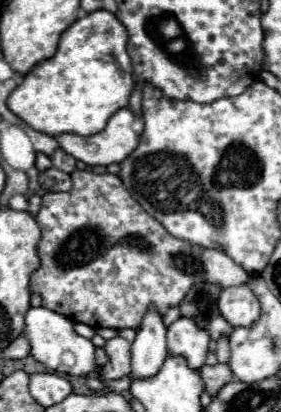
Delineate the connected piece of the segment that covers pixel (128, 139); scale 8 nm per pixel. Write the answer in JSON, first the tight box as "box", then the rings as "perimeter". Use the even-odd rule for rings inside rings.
{"box":[57,109,139,165],"perimeter":[[[119,109],[107,123],[107,127],[91,137],[81,137],[73,133],[59,135],[57,141],[63,151],[87,165],[111,165],[121,163],[135,145],[139,145],[139,135],[133,131],[135,115],[131,109]]]}

